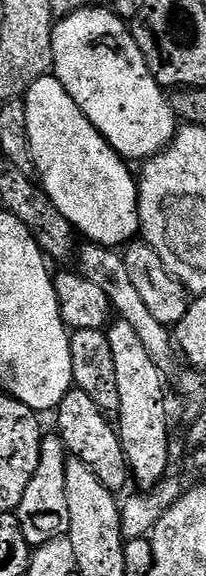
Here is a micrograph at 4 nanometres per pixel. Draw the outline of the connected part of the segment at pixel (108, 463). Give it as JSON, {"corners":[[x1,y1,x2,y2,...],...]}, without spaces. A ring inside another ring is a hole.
{"corners":[[72,386,65,394,65,398,61,398,57,415,59,415,57,434,68,453,74,459,85,462,85,466,89,466,93,474,101,478,106,488,116,494,122,493,122,488,126,486,127,480,129,484,132,474,131,467,127,465,127,451,121,446,116,425,100,411,85,390,76,386]]}

